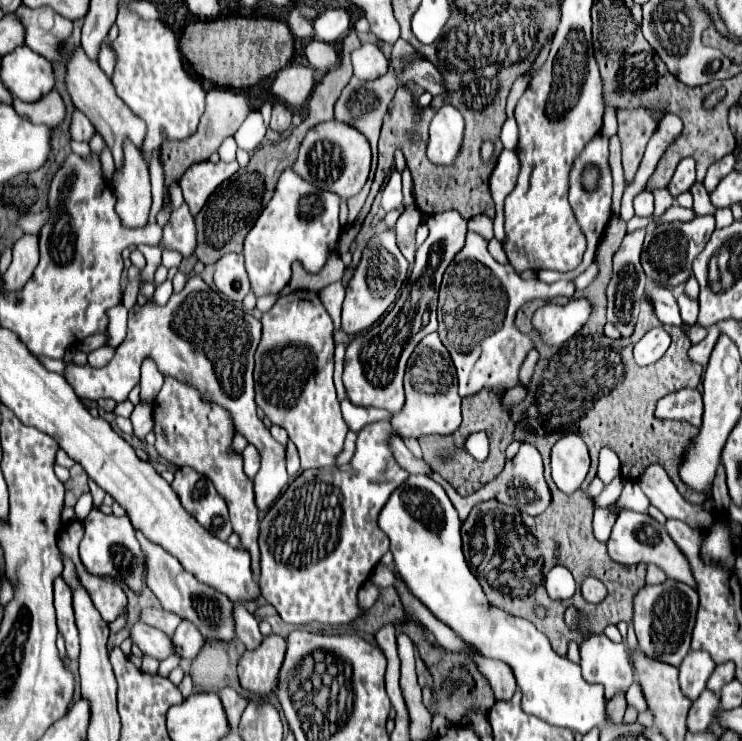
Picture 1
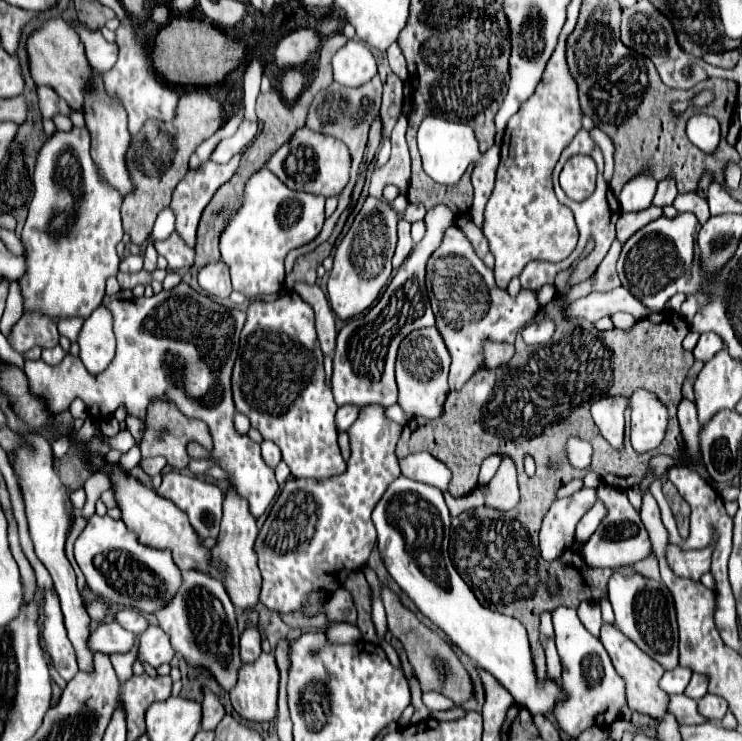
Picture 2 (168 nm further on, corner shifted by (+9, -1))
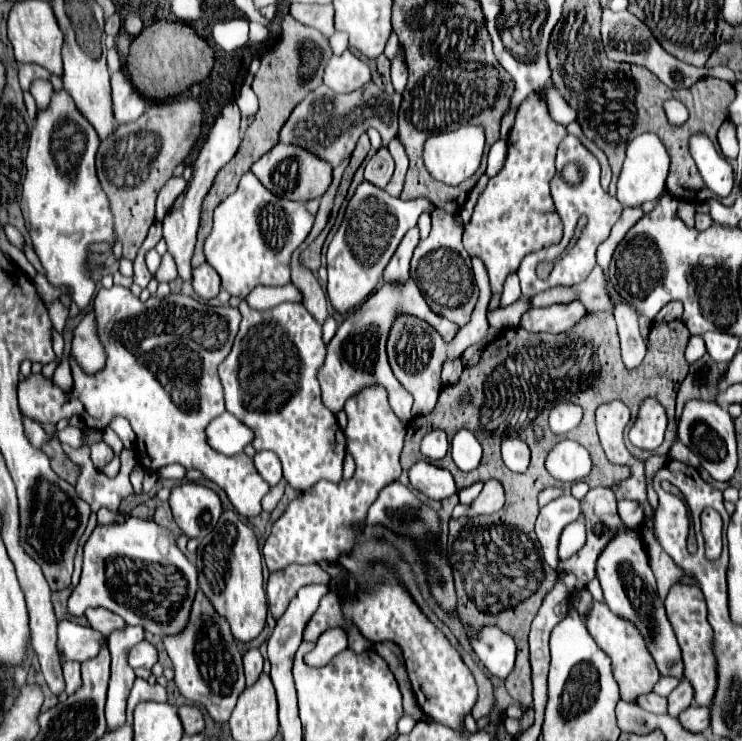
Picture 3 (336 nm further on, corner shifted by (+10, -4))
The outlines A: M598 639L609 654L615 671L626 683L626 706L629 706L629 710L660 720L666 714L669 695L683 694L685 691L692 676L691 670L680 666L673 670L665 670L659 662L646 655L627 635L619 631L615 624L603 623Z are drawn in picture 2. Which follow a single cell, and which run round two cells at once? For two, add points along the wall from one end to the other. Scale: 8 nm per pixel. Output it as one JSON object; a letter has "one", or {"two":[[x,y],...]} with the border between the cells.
{"A":{"two":[[665,670],[658,681],[658,686],[668,695]]}}

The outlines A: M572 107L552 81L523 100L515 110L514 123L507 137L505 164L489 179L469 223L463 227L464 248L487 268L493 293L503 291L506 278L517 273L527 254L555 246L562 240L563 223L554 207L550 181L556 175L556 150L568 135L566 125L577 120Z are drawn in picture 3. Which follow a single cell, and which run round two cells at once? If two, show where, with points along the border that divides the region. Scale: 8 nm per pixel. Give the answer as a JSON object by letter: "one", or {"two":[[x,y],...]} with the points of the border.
{"A":{"two":[[553,86],[550,86],[545,93],[547,109],[549,115],[555,121],[565,125]]}}

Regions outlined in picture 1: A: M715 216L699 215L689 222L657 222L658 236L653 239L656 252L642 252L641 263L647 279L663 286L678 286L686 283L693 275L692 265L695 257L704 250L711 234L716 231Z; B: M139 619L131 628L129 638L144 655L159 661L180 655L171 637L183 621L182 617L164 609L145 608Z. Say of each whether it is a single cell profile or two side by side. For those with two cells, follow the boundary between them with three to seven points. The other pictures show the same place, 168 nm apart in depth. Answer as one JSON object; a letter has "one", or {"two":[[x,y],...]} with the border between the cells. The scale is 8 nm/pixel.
{"A":"one","B":{"two":[[139,621],[144,621],[149,625],[157,627],[171,636]]}}

